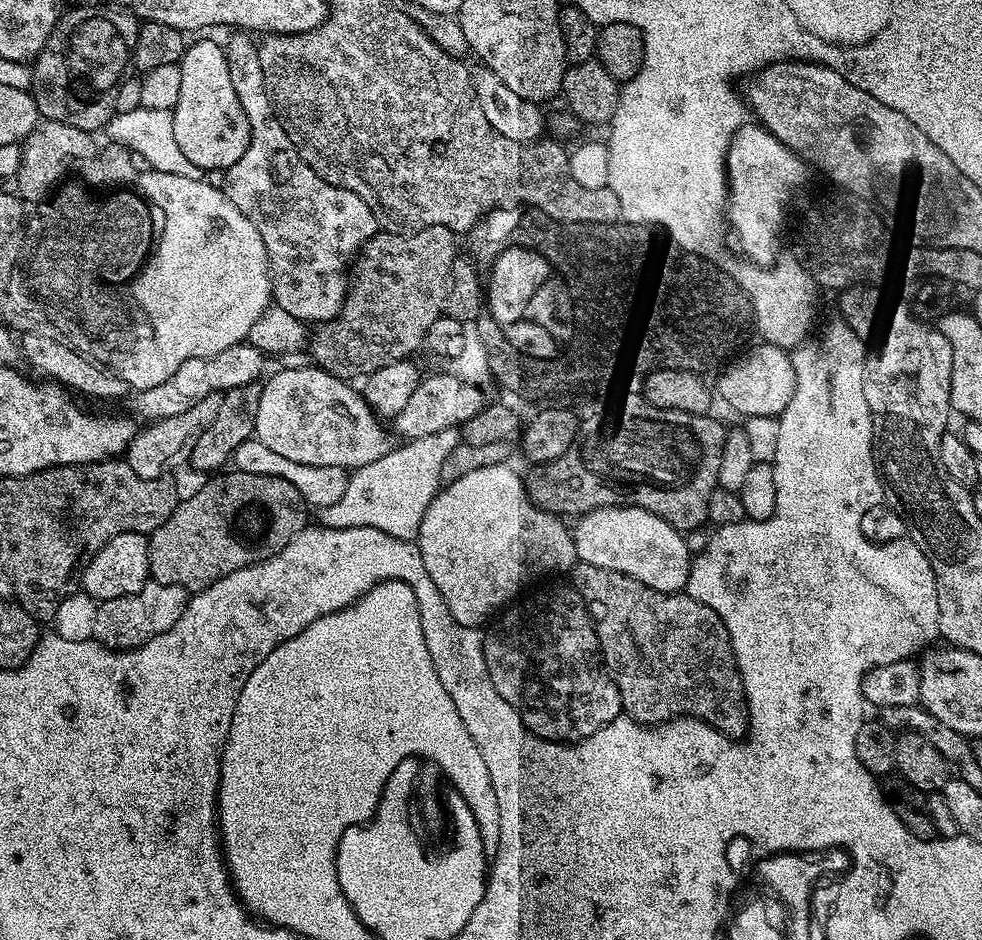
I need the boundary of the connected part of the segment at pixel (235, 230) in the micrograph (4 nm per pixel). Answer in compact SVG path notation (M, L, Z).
M151 168L145 169L144 172L148 175L148 192L143 197L157 201L162 206L168 225L160 253L156 255L156 260L152 260L148 272L144 272L144 280L140 280L140 288L136 288L136 292L140 292L140 300L144 300L144 308L148 308L148 312L152 312L152 316L148 316L148 325L144 331L145 342L160 344L160 348L164 348L164 356L168 356L168 360L181 360L181 362L186 362L190 358L205 360L230 346L245 343L250 334L250 326L254 326L258 314L262 314L273 303L272 278L268 275L266 246L262 242L254 222L250 222L250 218L246 218L246 214L242 214L242 210L238 210L238 206L234 206L234 202L230 202L217 185L215 188L214 185L207 184L207 179L184 178L184 176L168 174Z

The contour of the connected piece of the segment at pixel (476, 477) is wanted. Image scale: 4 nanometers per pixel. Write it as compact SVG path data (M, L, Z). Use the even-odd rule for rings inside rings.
M490 462L478 470L470 470L466 474L462 474L462 478L458 478L454 483L445 484L441 487L440 491L436 493L436 497L430 502L430 506L422 518L418 547L422 554L422 562L426 562L426 574L430 574L430 579L433 580L434 586L438 586L438 594L442 594L442 598L446 602L452 617L464 628L475 629L477 626L480 626L476 624L482 623L487 616L493 615L492 617L495 617L505 605L515 601L525 591L525 589L523 590L524 584L530 583L535 576L540 576L543 572L567 573L572 565L577 563L576 543L572 541L569 525L566 526L564 524L567 523L557 516L555 512L544 512L529 498L528 491L524 489L521 473L516 473L514 469L507 468L504 464Z

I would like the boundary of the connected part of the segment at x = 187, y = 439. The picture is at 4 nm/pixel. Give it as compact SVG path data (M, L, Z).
M219 395L207 396L202 398L202 402L190 406L190 410L186 410L174 418L149 423L145 427L148 429L145 432L144 429L139 431L135 439L128 444L126 462L130 466L130 470L134 470L134 474L138 474L142 478L159 480L167 477L171 468L185 467L194 450L194 442L198 442L202 430L206 430L206 426L210 426L210 422L214 422L214 414L218 414L219 405Z

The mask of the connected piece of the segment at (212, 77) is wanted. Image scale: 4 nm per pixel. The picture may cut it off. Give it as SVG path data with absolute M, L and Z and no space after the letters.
M196 40L187 45L184 56L179 62L182 74L182 88L179 91L178 102L172 109L174 122L174 137L182 153L194 162L195 166L203 170L220 168L226 170L246 154L246 146L250 146L250 122L246 122L246 112L238 102L238 95L234 92L233 83L230 82L227 54L223 47L212 40Z

